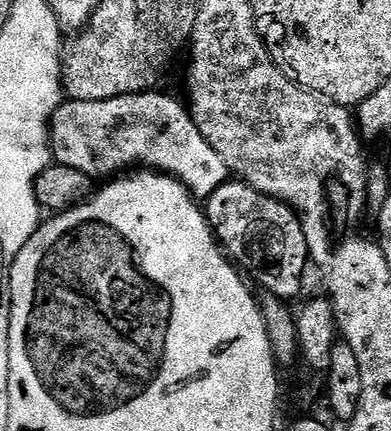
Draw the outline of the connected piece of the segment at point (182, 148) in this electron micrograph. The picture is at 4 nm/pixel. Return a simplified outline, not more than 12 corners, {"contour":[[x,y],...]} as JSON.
{"contour":[[153,89],[62,103],[59,166],[147,169],[193,196],[228,160],[174,96]]}

